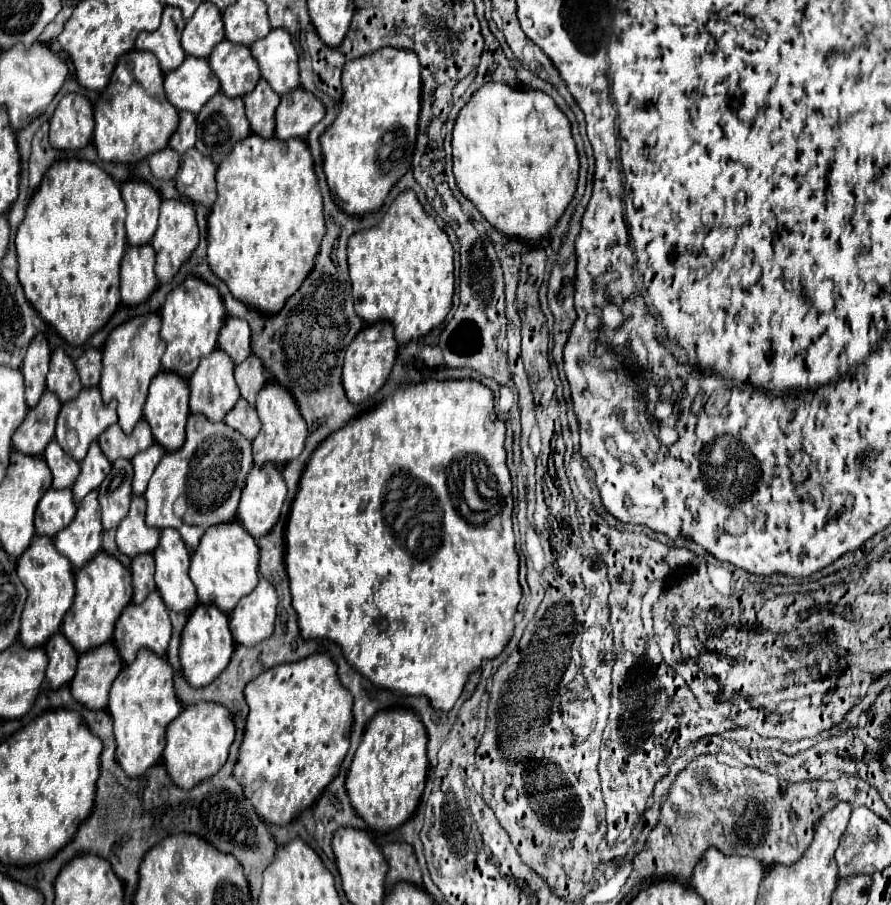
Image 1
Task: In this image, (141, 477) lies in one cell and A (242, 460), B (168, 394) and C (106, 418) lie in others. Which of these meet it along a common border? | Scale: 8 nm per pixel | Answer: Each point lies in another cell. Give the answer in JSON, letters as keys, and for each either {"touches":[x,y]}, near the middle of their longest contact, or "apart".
{"A":{"touches":[152,473]},"B":{"touches":[161,445]},"C":"apart"}

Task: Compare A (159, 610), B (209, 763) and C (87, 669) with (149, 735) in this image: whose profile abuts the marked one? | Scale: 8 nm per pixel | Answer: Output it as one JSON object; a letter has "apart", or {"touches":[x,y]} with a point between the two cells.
{"A":{"touches":[145,648]},"B":{"touches":[165,734]},"C":{"touches":[112,685]}}

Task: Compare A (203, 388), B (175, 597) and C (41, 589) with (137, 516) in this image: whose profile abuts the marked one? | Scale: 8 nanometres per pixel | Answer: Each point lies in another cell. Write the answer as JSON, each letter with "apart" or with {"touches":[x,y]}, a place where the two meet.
{"A":"apart","B":{"touches":[157,542]},"C":"apart"}

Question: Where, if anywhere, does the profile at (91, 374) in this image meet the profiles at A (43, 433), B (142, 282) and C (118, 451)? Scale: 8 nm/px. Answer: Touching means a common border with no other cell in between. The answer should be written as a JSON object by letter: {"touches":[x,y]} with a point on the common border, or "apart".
{"A":"apart","B":"apart","C":"apart"}

